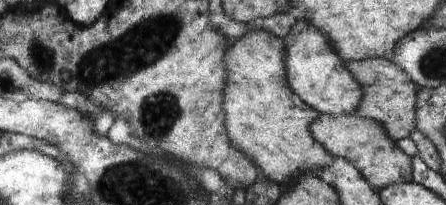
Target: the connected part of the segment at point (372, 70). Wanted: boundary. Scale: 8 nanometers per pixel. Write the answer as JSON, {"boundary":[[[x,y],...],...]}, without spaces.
{"boundary":[[[386,58],[345,60],[345,65],[364,90],[360,108],[354,114],[380,122],[395,142],[409,137],[416,128],[416,100],[419,92],[419,87],[413,82],[413,78],[401,66]]]}

